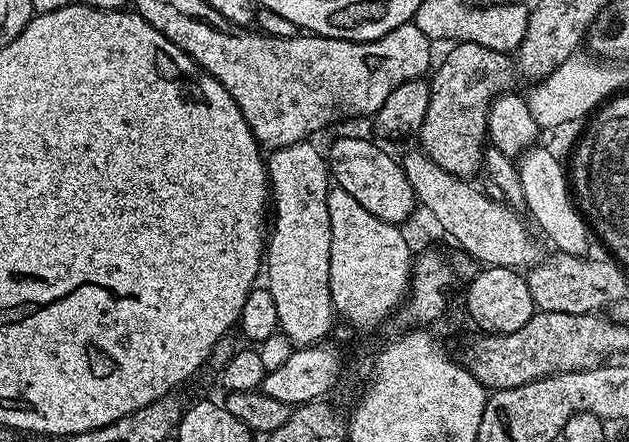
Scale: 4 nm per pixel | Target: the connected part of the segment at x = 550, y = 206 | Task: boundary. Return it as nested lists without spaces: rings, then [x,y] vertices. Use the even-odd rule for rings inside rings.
[[[539,148],[528,149],[517,161],[526,212],[531,212],[530,220],[539,224],[540,231],[555,244],[554,248],[558,252],[582,257],[588,252],[589,225],[573,200],[573,190],[564,162],[562,165],[549,150]]]

